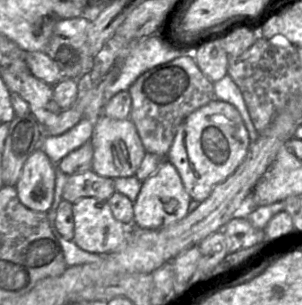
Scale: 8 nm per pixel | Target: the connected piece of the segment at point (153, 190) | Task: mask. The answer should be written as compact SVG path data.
M162 159L158 170L142 182L136 201L133 203L134 219L132 225L145 230L158 230L174 225L188 214L192 198L187 193L175 166Z

